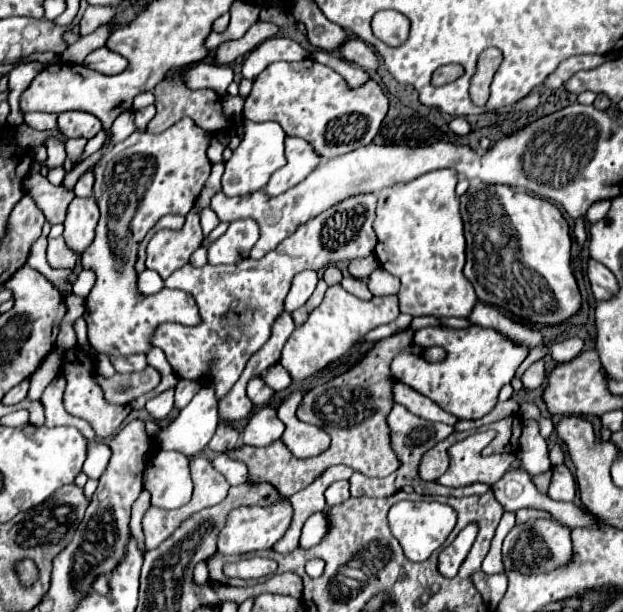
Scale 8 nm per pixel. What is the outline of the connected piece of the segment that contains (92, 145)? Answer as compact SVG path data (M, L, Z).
M101 129L99 133L95 137L93 137L93 139L90 139L87 142L82 156L74 163L73 167L83 162L87 157L89 157L91 154L100 149L105 139L106 139L106 133L103 129Z

